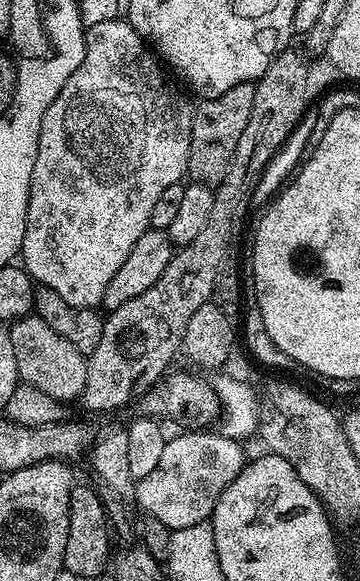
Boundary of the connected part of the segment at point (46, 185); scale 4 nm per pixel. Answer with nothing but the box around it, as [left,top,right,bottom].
[20,20,194,309]

